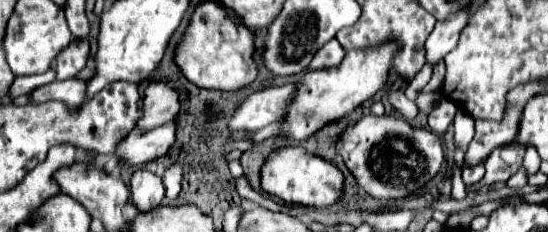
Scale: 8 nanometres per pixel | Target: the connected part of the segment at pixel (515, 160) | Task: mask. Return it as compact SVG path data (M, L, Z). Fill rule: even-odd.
M519 142L493 150L489 154L489 158L485 160L485 170L487 170L485 178L476 184L466 186L467 194L476 192L487 184L507 182L521 168L523 152L525 152L525 148Z

